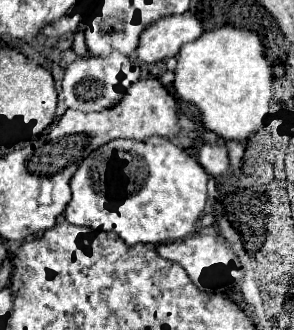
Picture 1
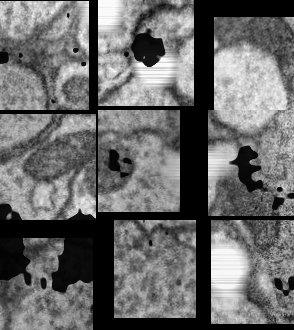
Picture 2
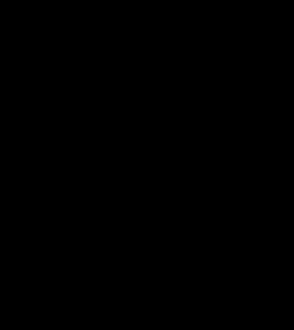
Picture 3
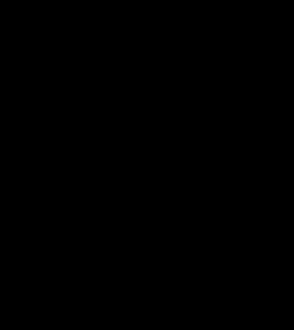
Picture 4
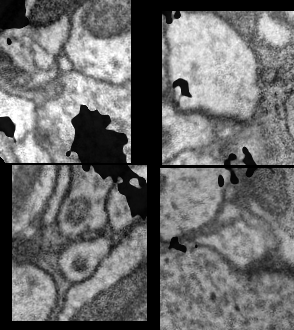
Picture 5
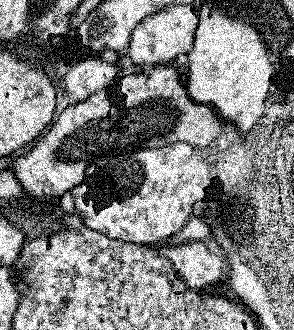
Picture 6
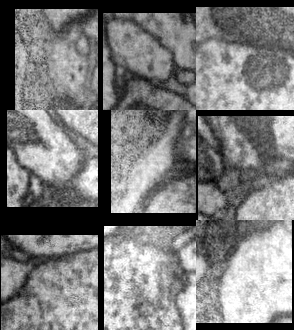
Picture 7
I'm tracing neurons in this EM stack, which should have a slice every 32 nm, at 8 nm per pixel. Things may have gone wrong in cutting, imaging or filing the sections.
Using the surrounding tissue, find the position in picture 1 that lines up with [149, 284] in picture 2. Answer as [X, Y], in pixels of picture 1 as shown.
[134, 297]

